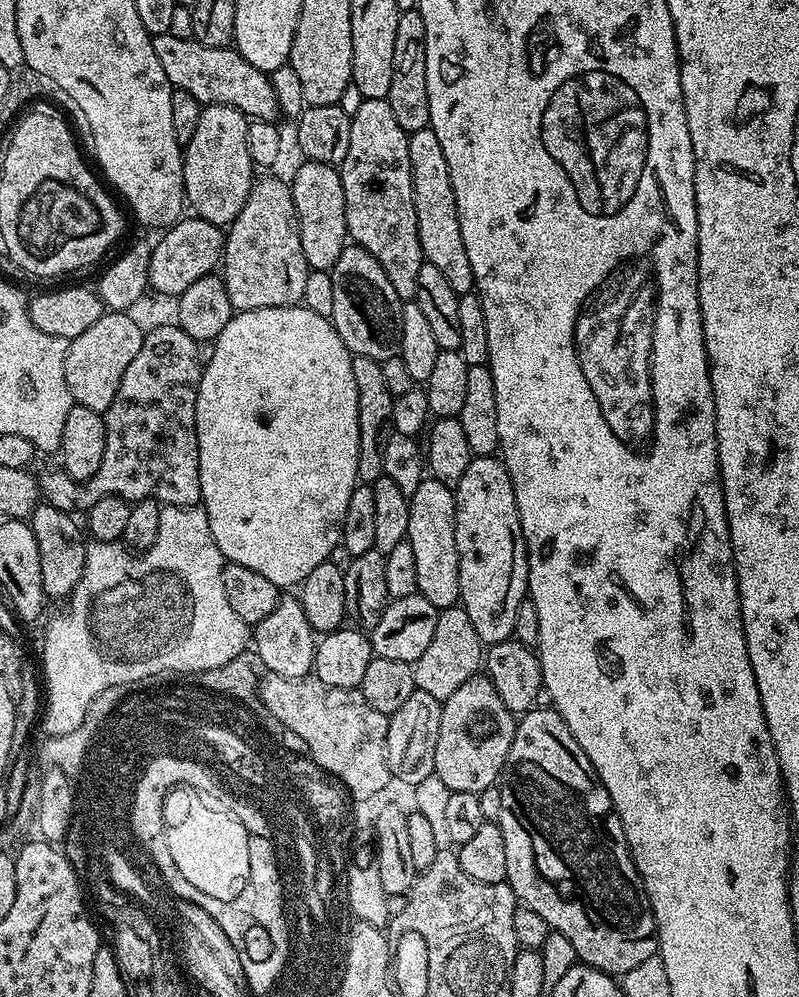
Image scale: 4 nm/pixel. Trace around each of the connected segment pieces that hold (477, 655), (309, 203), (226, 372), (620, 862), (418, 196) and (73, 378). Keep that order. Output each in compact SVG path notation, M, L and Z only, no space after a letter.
M462 606L445 608L440 612L438 626L434 626L434 638L430 638L430 646L426 646L422 658L412 665L416 687L426 690L426 694L434 694L434 698L442 702L450 698L450 694L454 694L462 682L481 671L485 656L485 645L478 638L478 630L474 630L474 622L470 622L470 614L466 614Z
M304 160L301 165L301 168L290 176L290 187L296 217L300 223L302 254L311 271L326 272L332 269L334 262L338 262L338 254L342 254L348 236L340 173L333 165L319 164L313 160Z
M303 306L291 308L259 308L249 312L237 311L232 321L211 345L212 357L202 368L200 386L196 389L196 437L200 451L200 499L210 522L210 534L224 555L225 561L258 570L262 578L270 578L276 587L288 590L291 584L300 586L310 570L327 561L341 543L341 528L349 505L351 492L358 485L358 386L354 386L352 353L336 333L331 319Z
M533 706L523 713L516 721L516 733L514 742L508 751L508 761L504 763L503 773L498 781L498 787L502 794L502 810L498 821L502 830L502 839L506 841L506 874L507 883L514 890L517 901L523 907L534 910L548 923L551 931L562 934L574 946L577 961L588 964L592 968L604 972L613 978L622 978L634 966L646 962L646 958L657 955L658 941L656 939L656 919L652 913L652 907L648 896L644 892L644 883L638 874L638 870L632 861L632 855L626 842L626 834L622 830L622 822L618 814L612 811L612 799L606 790L606 786L600 781L600 775L594 770L590 758L586 758L586 750L578 746L574 734L570 734L570 726L551 706Z
M431 126L411 133L408 138L410 166L412 167L412 197L414 214L418 222L418 238L425 261L432 264L446 278L450 290L461 297L476 286L474 270L462 242L460 219L454 198L454 186L450 182L450 166L446 166L446 154L442 154L442 142Z
M108 310L105 311L102 318L98 318L98 322L94 322L94 326L82 330L82 334L78 334L78 338L68 341L68 353L65 356L65 378L75 403L86 406L86 410L94 410L101 414L107 413L109 406L114 402L114 394L118 394L122 374L126 374L126 366L130 366L130 362L134 362L138 350L142 347L144 334L145 329L140 328L139 322L132 317L132 314Z

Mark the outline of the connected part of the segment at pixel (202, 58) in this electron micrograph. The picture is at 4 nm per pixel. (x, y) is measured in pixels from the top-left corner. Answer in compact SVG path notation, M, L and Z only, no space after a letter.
M170 32L152 37L152 45L172 87L186 90L186 94L194 94L201 106L229 104L249 118L266 121L277 119L280 107L274 98L274 86L269 73L250 66L250 62L246 62L246 58L242 58L235 47L211 48L199 44L194 38L174 37Z

